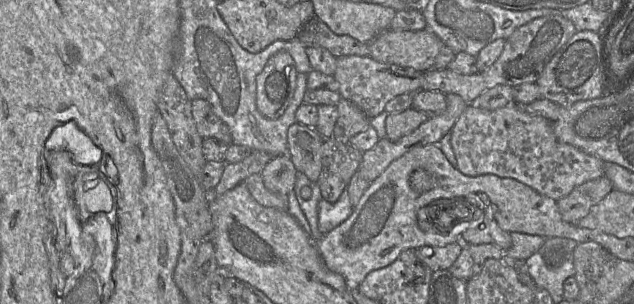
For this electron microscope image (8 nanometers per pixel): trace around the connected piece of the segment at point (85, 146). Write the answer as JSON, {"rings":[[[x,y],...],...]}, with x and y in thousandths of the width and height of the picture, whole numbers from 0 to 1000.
{"rings":[[[117,398],[88,414],[71,467],[73,516],[93,484],[109,477],[115,510],[121,510],[120,536],[131,549],[155,549],[161,533],[161,497],[121,414]]]}

